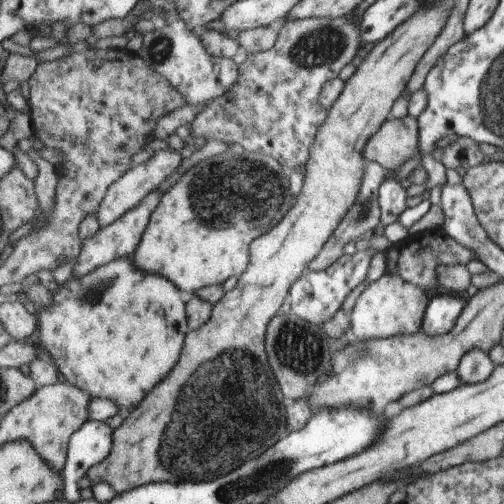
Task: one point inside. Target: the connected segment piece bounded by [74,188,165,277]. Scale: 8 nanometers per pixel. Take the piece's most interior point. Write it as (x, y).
(121, 239)

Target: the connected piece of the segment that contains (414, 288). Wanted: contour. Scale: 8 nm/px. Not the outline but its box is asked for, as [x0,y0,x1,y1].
[352,273,428,341]

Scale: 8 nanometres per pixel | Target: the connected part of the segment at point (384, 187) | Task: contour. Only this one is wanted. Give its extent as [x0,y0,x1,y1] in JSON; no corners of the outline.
[379,179,407,229]

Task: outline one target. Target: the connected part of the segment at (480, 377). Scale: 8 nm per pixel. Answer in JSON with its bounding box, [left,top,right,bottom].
[455,349,495,385]

